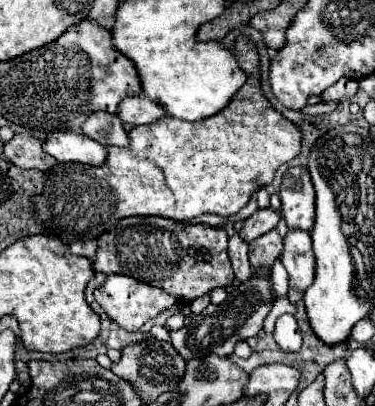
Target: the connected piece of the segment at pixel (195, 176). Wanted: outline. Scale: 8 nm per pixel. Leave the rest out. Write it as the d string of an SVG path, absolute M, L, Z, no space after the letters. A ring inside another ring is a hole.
M240 36L234 44L234 56L246 72L246 84L218 114L198 122L162 116L158 122L136 126L128 132L130 144L126 148L110 146L102 166L82 166L72 162L54 164L46 172L42 194L32 200L32 206L36 208L34 218L46 226L46 234L60 238L64 244L72 244L78 240L96 240L100 234L112 230L118 220L128 216L166 216L178 222L190 222L200 214L228 218L246 206L254 190L270 184L278 166L292 160L300 152L302 134L264 98L258 80L260 70L254 44Z

